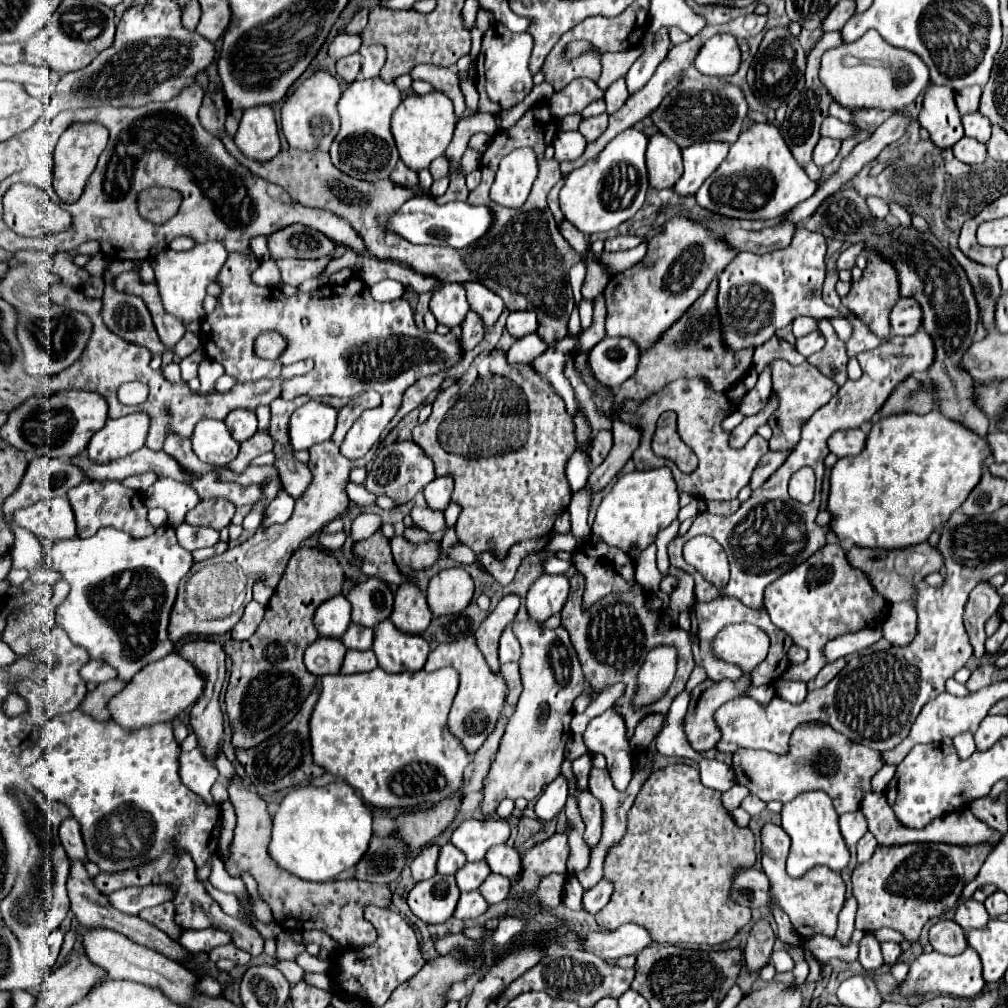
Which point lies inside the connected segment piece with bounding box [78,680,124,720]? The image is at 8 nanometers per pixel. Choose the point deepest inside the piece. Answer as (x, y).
(94, 703)

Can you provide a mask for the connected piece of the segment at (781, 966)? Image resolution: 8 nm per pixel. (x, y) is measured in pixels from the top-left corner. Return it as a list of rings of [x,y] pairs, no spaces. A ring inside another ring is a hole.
[[[778,950],[772,954],[772,964],[776,966],[776,972],[786,972],[794,968],[794,962],[786,950]]]

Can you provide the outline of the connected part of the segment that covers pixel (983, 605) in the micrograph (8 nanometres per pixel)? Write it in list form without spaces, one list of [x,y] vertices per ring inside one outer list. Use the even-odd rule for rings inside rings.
[[[982,582],[980,586],[976,586],[970,592],[970,598],[966,602],[966,610],[964,610],[964,626],[966,632],[970,636],[970,644],[974,648],[974,656],[980,660],[986,654],[984,642],[986,642],[986,634],[984,634],[984,622],[996,614],[998,606],[1000,606],[1002,598],[996,594],[994,588],[990,588],[986,582]]]

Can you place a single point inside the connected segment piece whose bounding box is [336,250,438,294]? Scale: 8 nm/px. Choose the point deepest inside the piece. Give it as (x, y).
(372, 270)

